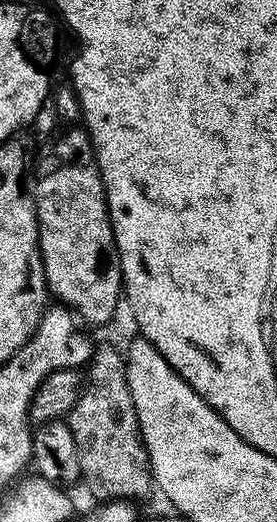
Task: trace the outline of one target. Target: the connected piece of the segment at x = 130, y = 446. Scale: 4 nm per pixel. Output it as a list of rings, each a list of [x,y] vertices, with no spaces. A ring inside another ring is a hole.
[[[98,345],[87,363],[87,377],[81,387],[81,395],[75,408],[67,415],[71,436],[75,436],[75,448],[79,452],[80,481],[101,502],[138,500],[154,489],[153,472],[149,468],[149,457],[141,439],[139,420],[135,412],[135,400],[131,400],[131,388],[127,384],[125,356],[113,346]]]

